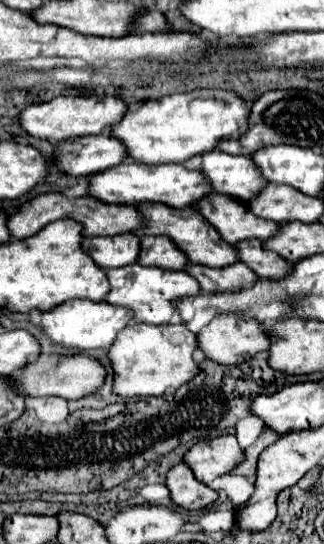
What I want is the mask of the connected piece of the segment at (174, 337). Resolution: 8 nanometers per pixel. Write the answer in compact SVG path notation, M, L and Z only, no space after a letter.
M129 324L121 330L107 350L107 358L113 368L113 392L123 398L131 396L161 396L177 390L197 374L193 350L197 348L195 334L183 324L153 326L153 324Z

